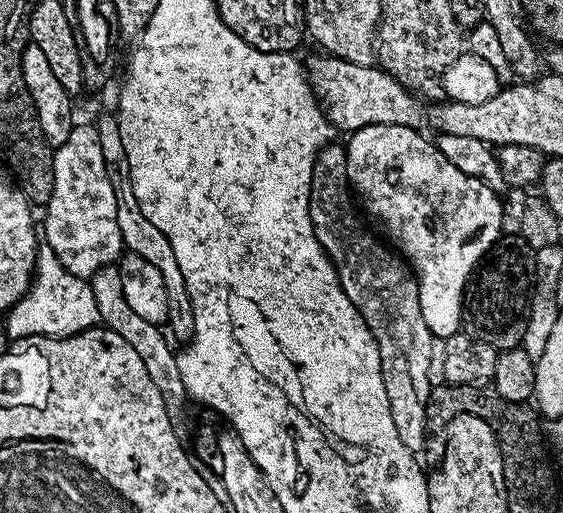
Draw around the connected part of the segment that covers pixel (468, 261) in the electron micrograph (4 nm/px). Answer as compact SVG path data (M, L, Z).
M371 124L348 135L345 155L349 184L360 205L369 209L415 271L427 328L434 338L446 339L462 329L461 297L469 275L502 237L501 202L498 191L459 172L425 137L406 126Z

